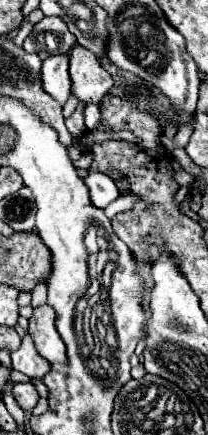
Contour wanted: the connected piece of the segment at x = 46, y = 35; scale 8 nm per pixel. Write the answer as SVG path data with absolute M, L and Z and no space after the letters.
M49 16L33 26L23 48L25 52L35 52L41 60L47 60L51 54L67 54L75 44L77 38L69 32L67 24L57 16Z

